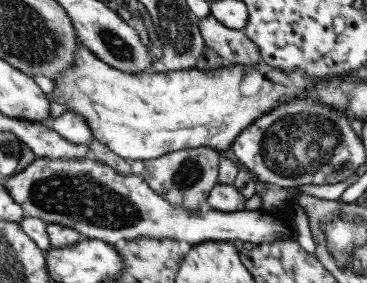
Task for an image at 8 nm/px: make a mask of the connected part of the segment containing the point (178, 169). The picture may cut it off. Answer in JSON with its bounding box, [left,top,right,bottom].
[141,146,219,210]

